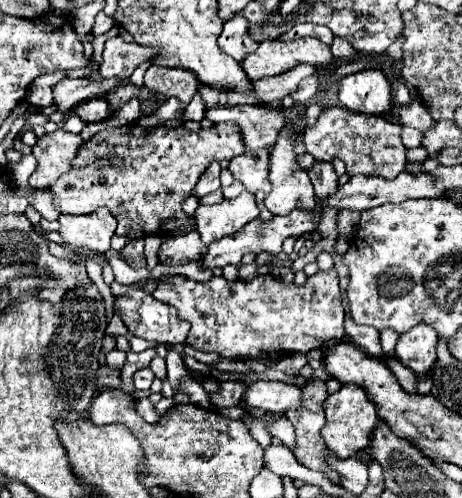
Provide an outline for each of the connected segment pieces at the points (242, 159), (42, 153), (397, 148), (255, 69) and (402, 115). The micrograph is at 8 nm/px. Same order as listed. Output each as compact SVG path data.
M260 148L260 150L246 150L242 156L236 156L230 160L228 170L236 180L244 184L244 188L252 194L262 190L268 194L272 190L272 184L268 180L270 170L270 152L272 148Z
M58 128L52 134L44 134L36 138L32 154L38 160L36 172L30 176L32 188L50 188L58 176L70 170L70 160L76 156L76 148L80 148L82 140L78 134L70 134Z
M326 108L316 126L307 126L304 143L307 153L318 158L319 161L330 162L332 158L340 158L346 164L346 174L368 174L368 176L382 176L382 178L396 178L404 166L406 156L400 142L402 126L374 114L358 114L346 108Z
M294 38L288 42L264 40L258 44L256 52L250 52L242 60L242 68L250 80L260 80L286 72L302 62L328 68L332 60L334 56L330 48L318 38Z
M412 98L412 102L406 106L398 106L398 122L402 126L412 126L422 132L432 126L432 118L428 118L428 112L416 98Z

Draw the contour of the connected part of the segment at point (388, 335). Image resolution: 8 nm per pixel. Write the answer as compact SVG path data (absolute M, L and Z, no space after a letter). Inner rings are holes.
M382 330L380 332L380 340L382 340L382 348L386 356L394 356L394 346L398 342L398 334L394 330Z

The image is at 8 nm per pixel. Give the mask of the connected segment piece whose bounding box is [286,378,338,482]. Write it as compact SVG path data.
M308 380L304 384L304 408L298 408L296 412L286 412L286 418L296 428L298 446L294 450L294 456L300 464L304 464L310 470L324 472L332 482L338 482L336 472L332 472L324 464L324 438L320 430L324 428L324 400L326 400L326 384L320 380Z

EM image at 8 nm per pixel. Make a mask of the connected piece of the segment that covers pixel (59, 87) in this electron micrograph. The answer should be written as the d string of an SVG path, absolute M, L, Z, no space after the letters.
M64 78L62 82L58 82L54 86L54 106L58 108L58 112L70 112L72 108L76 108L76 104L94 98L94 96L104 96L112 90L116 90L118 86L122 86L126 82L118 82L118 80L70 80Z

